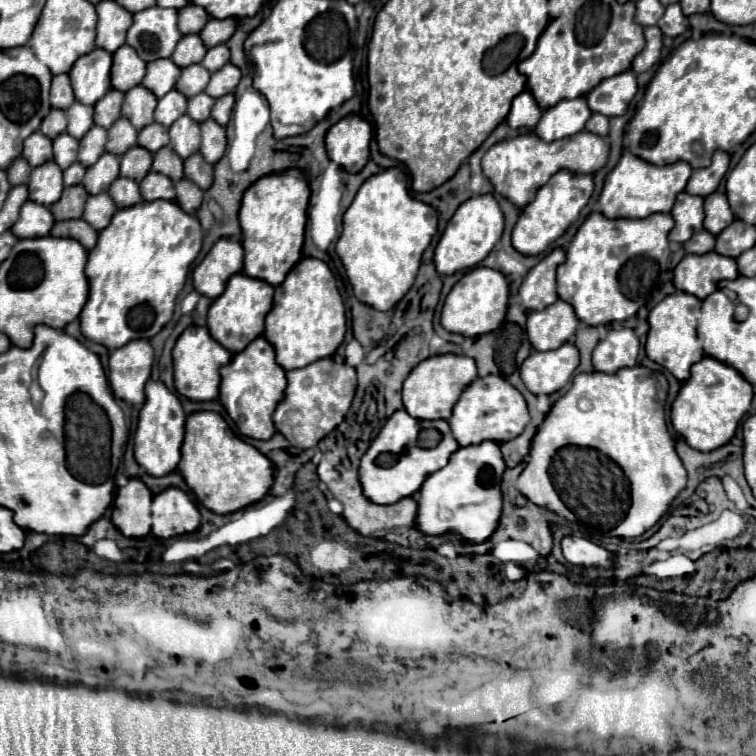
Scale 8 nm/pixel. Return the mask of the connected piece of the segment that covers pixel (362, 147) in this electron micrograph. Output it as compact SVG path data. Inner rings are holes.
M349 114L329 128L325 136L325 146L329 158L349 174L357 174L371 159L369 144L374 142L372 124Z

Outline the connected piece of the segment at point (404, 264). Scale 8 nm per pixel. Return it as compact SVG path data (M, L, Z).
M389 168L365 180L343 214L343 232L335 246L357 300L375 310L391 310L413 286L421 256L435 232L437 212L409 194L403 170Z

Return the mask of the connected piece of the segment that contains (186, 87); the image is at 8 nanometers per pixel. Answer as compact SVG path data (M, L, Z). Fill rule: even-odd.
M191 64L191 66L183 68L181 78L177 80L175 88L181 90L187 98L191 98L191 96L195 96L195 94L205 90L209 78L211 78L209 70L205 70L201 64Z

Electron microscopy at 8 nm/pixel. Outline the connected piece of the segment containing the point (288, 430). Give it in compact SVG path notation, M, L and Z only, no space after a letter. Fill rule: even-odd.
M321 358L305 368L287 372L287 382L285 400L273 412L275 428L291 442L291 446L313 448L343 422L355 396L355 370L347 364L337 364L333 358Z

